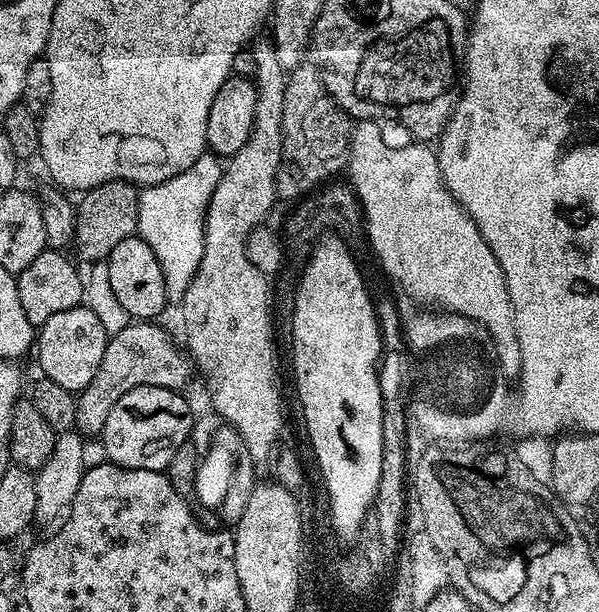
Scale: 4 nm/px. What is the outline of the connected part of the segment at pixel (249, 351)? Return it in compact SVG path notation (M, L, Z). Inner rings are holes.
M272 39L260 40L251 48L257 67L257 101L251 138L247 138L243 150L228 157L224 165L205 215L205 249L199 270L191 286L187 286L185 293L179 297L181 324L185 327L183 344L196 371L198 368L209 383L212 411L228 427L230 424L237 431L238 438L245 443L244 451L254 462L268 461L274 455L281 427L285 424L285 416L281 413L281 380L277 377L277 348L273 345L273 300L269 297L271 280L252 264L245 249L249 236L266 223L265 215L272 210L273 203L278 203L277 171L281 169L283 154L283 94L287 76L279 66L279 58L275 58Z

